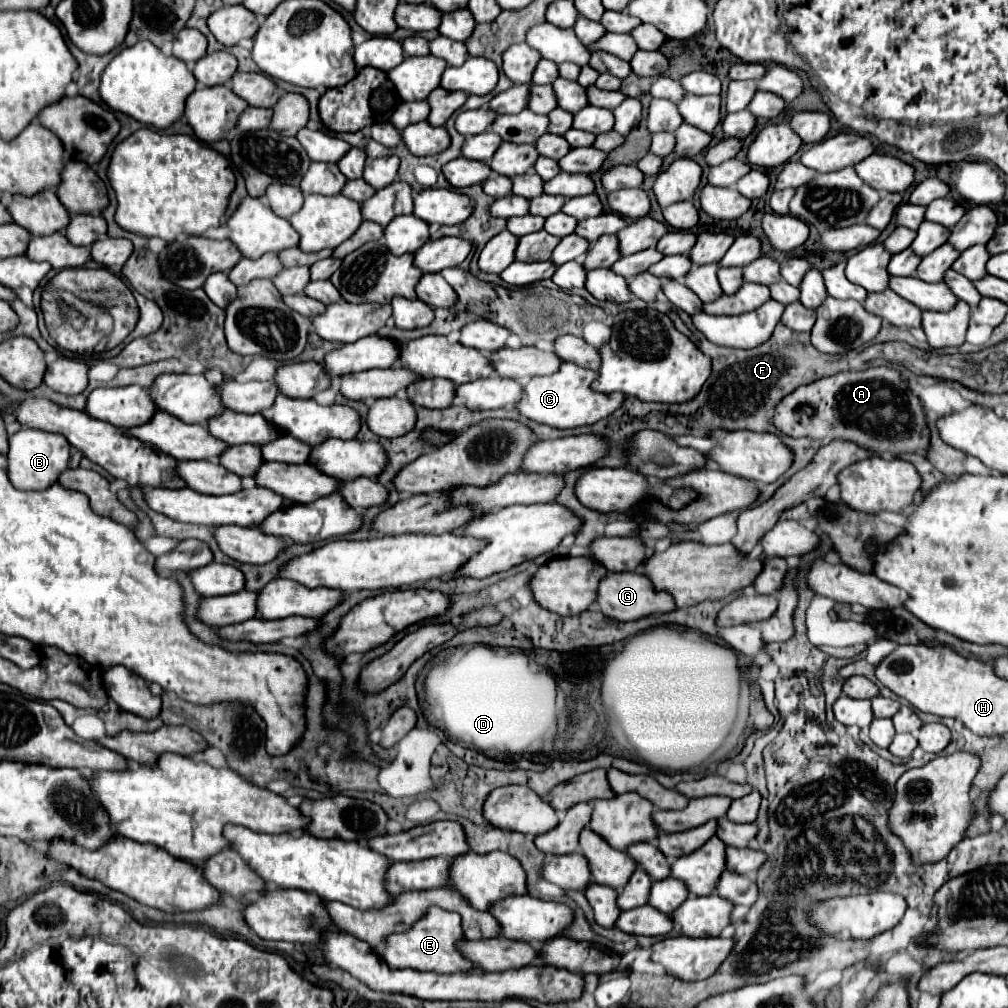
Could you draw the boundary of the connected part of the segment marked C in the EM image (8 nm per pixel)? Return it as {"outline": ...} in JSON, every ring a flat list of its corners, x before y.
{"outline":[[563,363,559,373,553,373,547,377,533,377,525,385,525,393,523,393,523,399,517,403,517,409,527,419,547,423,547,425,557,427,557,429,593,425,599,419,609,417,625,401,625,395,621,395,621,393,607,395,607,393,593,391,591,389,593,379,597,379,595,371,585,369,585,367,577,367,575,363]]}

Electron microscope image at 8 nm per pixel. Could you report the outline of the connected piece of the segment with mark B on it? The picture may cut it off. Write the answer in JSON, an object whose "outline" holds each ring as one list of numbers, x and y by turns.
{"outline":[[21,429,9,439,9,479,13,487,21,491,43,491,45,487,51,487,57,483,57,475,67,469,69,463,69,443,63,435,47,433,41,429]]}

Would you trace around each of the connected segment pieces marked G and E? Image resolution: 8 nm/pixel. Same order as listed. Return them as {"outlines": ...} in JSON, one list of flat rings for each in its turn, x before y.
{"outlines":[[[609,571,603,577,603,581,599,583,597,607,607,617,613,617,617,621,637,621,637,619,643,619,649,615,669,613,675,609,675,603,673,603,673,595,669,595,665,591,653,591,653,587,649,587,649,579,645,579,645,575,641,575,637,571,623,571,623,573]],[[431,907,427,917,417,921,409,931,395,933,385,941,385,947,379,949,381,957,391,965,399,969,415,969,415,971,433,971,433,973,457,973,457,971,471,971,477,965,461,951,457,949,457,943,461,943,463,931,461,931,461,917,453,911,445,911,441,907]]]}

